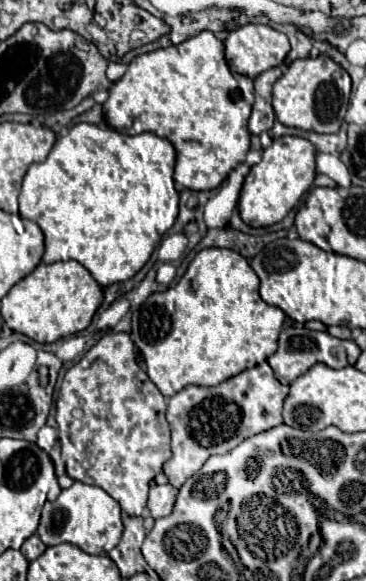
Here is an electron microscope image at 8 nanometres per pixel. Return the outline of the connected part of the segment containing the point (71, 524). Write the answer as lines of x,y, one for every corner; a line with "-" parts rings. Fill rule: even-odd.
75,481
69,489
63,489
55,501
47,501
41,513
37,535
45,545
71,543
89,555
109,553
121,539
123,521
119,503
97,485
85,485

